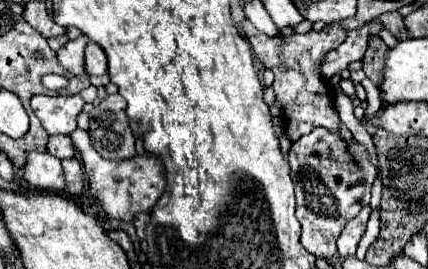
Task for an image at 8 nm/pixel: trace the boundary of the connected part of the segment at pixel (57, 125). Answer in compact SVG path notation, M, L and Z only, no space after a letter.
M35 95L31 99L33 113L39 117L49 135L71 135L77 129L77 115L83 111L83 105L85 101L81 99L81 95Z

